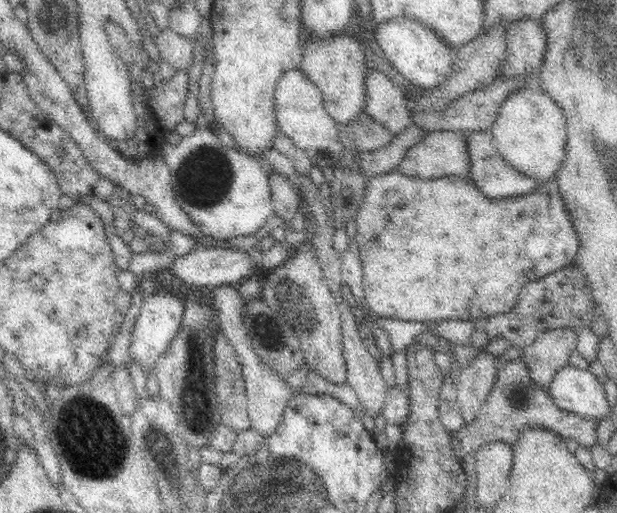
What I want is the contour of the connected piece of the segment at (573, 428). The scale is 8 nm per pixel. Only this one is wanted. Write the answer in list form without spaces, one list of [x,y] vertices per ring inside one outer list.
[[[518,357],[502,364],[479,417],[465,429],[453,432],[453,448],[455,448],[455,454],[464,456],[495,440],[508,443],[513,447],[519,441],[521,431],[527,427],[550,431],[564,440],[574,439],[581,447],[587,449],[591,449],[596,442],[597,425],[594,424],[594,421],[585,421],[574,413],[559,409],[549,388],[533,382],[527,362],[523,360],[523,357]]]

